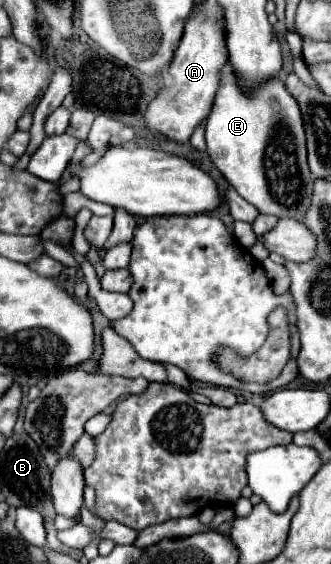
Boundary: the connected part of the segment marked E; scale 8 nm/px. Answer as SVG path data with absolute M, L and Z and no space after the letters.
M228 63L222 71L220 91L216 93L208 117L206 145L212 163L238 195L252 203L260 213L278 219L290 217L296 221L308 213L312 205L314 177L308 169L302 117L296 101L288 95L280 79L260 85L250 97L246 97Z

